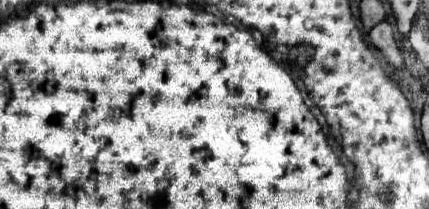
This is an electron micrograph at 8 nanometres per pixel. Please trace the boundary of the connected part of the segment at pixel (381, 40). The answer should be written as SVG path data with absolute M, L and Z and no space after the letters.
M387 20L373 26L369 36L371 36L371 42L375 44L375 48L379 48L383 52L383 56L387 58L387 62L391 66L397 66L397 68L403 66L403 52L399 50L395 36L393 36L393 30L391 30L391 24Z

